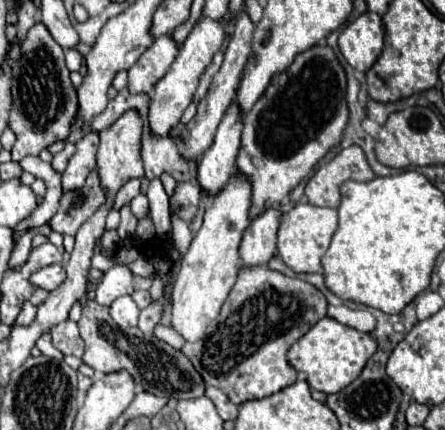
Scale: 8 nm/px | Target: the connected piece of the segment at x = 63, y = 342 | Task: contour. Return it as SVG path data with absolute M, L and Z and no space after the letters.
M67 319L61 325L55 325L49 333L51 333L53 345L63 355L75 355L75 357L81 357L83 355L83 341L79 345L79 329L77 329L77 323L75 321Z

